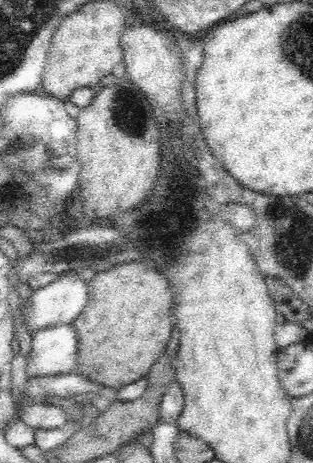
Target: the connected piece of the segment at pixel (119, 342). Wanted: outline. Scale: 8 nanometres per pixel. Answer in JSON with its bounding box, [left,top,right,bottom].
[71,263,174,391]

